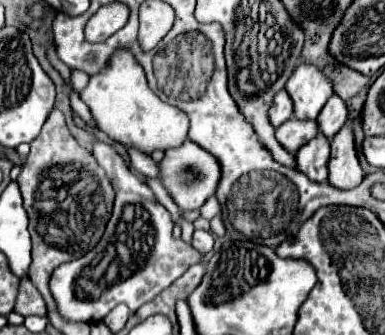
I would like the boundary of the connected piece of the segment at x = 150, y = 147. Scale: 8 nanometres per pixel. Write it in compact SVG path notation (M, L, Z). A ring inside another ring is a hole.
M116 49L106 67L98 74L90 75L80 97L88 105L92 119L102 133L116 143L142 151L144 155L152 155L156 149L166 151L180 147L188 137L188 115L178 107L160 101L152 93L142 65L128 49Z

